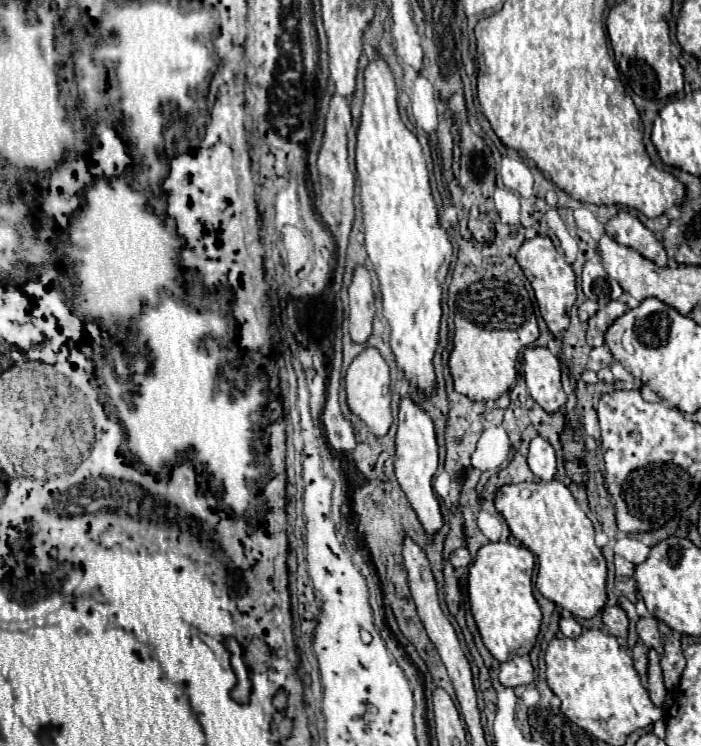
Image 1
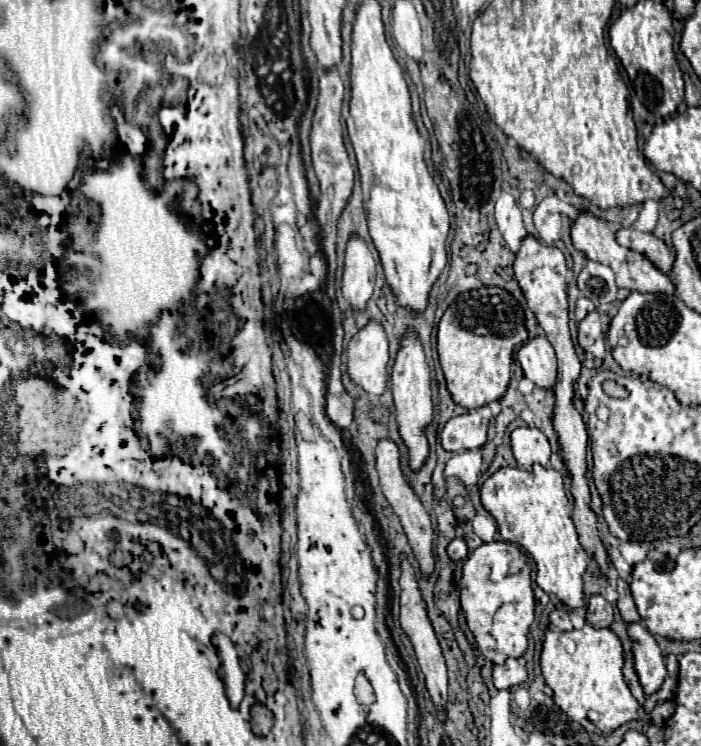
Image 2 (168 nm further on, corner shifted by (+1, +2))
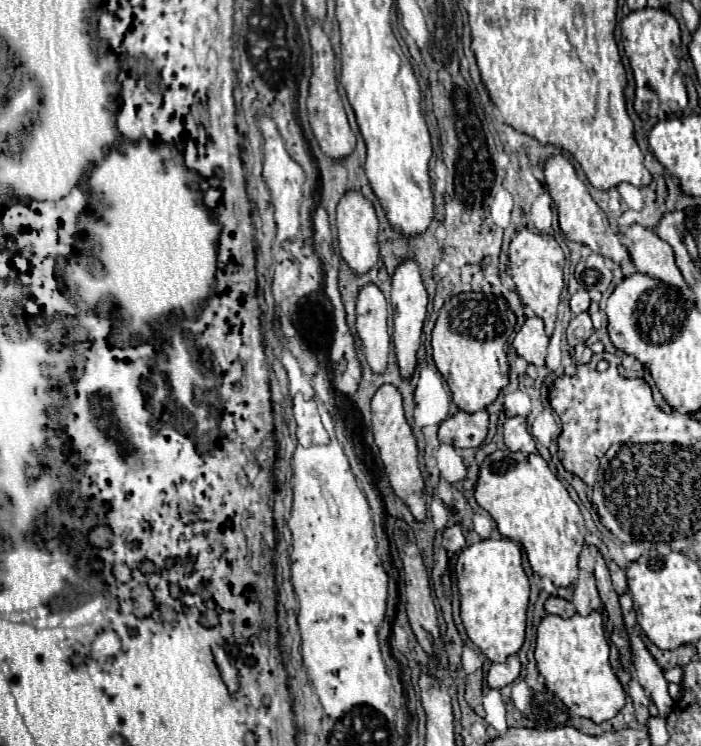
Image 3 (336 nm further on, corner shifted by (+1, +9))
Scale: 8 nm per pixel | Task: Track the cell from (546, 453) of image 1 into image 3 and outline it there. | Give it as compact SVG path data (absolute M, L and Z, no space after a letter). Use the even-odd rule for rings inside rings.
M523 416L509 418L503 426L503 434L505 434L505 444L511 452L521 452L523 456L537 454L535 438L529 434L527 420Z

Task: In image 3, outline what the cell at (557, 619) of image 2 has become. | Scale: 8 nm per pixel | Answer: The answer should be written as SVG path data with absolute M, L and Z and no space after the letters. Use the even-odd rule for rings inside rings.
M553 596L545 602L545 610L547 610L549 614L557 614L557 616L563 616L563 618L569 618L569 616L575 614L573 606L571 606L567 600L563 600L563 598L553 598Z

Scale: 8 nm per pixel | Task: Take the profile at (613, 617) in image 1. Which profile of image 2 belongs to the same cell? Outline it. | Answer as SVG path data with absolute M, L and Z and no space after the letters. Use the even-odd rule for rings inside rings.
M591 595L587 603L587 623L591 627L609 627L613 623L613 607L601 595Z

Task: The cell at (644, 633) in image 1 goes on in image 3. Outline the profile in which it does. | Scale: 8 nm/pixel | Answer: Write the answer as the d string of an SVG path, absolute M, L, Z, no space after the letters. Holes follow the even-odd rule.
M609 562L609 570L611 570L611 580L613 580L615 592L617 592L617 594L627 594L627 592L629 592L629 586L627 586L625 572L623 572L617 564L613 564L613 562Z

